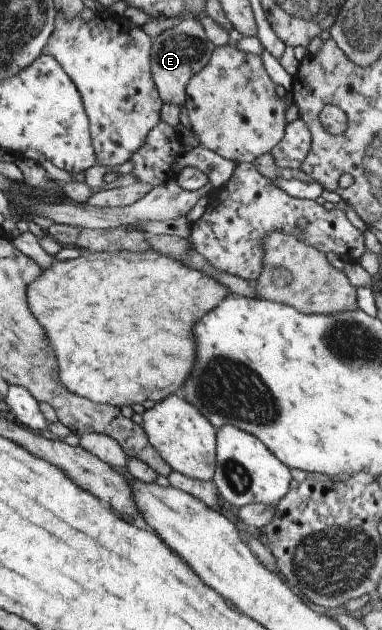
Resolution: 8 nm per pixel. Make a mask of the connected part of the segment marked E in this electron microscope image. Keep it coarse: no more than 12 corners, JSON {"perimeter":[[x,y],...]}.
{"perimeter":[[184,17],[153,38],[150,74],[162,103],[185,86],[214,45]]}

